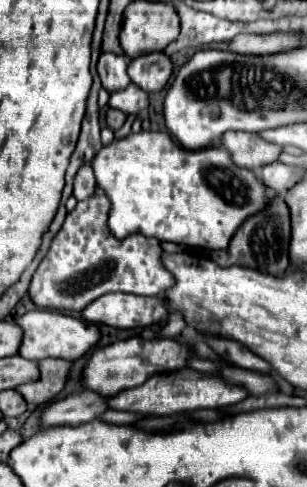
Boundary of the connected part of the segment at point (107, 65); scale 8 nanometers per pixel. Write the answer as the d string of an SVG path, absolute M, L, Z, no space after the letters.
M101 54L99 64L97 64L97 72L101 78L103 88L111 94L111 92L119 92L125 86L129 86L129 76L127 76L127 64L129 58L127 56L117 56L117 54Z

